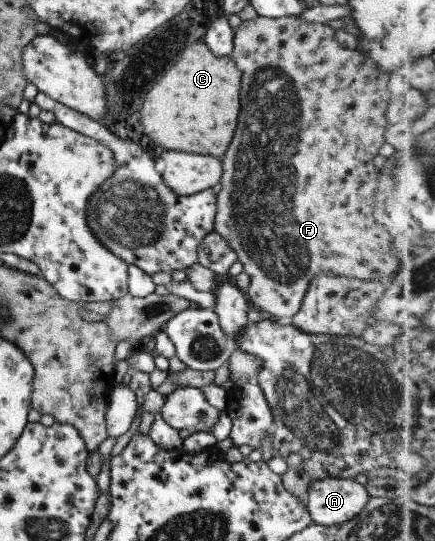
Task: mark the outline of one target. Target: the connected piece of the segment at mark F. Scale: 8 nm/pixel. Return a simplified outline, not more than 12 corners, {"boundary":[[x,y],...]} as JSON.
{"boundary":[[327,22],[233,30],[213,231],[250,306],[394,274],[396,83]]}

